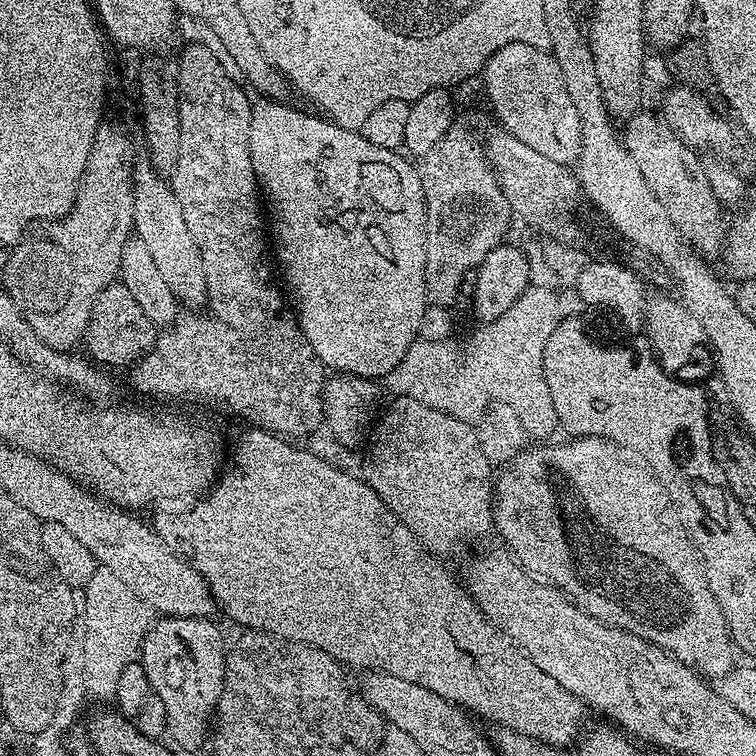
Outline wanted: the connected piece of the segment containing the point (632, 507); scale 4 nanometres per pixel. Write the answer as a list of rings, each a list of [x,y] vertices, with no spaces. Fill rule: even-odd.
[[[578,436],[568,438],[565,444],[548,444],[545,448],[532,447],[525,447],[513,458],[511,464],[501,471],[504,473],[501,476],[499,473],[494,480],[494,528],[495,531],[500,531],[500,536],[504,539],[505,546],[508,547],[505,549],[515,556],[531,576],[560,589],[573,604],[594,618],[598,618],[602,623],[626,630],[666,650],[671,656],[681,660],[687,668],[695,668],[705,678],[727,676],[734,667],[734,661],[732,661],[734,645],[732,634],[728,631],[728,623],[722,614],[722,606],[710,590],[704,563],[700,561],[700,551],[692,545],[688,531],[681,524],[680,517],[676,515],[676,510],[672,507],[672,500],[668,497],[666,486],[652,473],[651,466],[633,448],[627,448],[610,438],[601,436]]]

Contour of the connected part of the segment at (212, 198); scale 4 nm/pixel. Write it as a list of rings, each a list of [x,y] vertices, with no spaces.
[[[188,42],[184,45],[186,46],[181,50],[180,60],[178,56],[178,63],[176,64],[176,81],[178,82],[178,162],[170,174],[170,183],[172,193],[178,198],[178,202],[182,202],[182,214],[186,218],[186,226],[190,226],[190,238],[194,238],[194,246],[198,246],[198,254],[202,254],[202,262],[206,270],[206,286],[208,287],[206,308],[212,311],[212,316],[188,316],[185,320],[183,318],[177,319],[165,331],[169,331],[165,336],[164,333],[157,335],[152,351],[143,360],[131,365],[132,384],[138,391],[149,392],[152,396],[193,396],[196,400],[209,400],[212,404],[221,404],[222,407],[229,408],[230,411],[237,412],[240,416],[245,416],[249,425],[262,428],[265,432],[275,432],[285,438],[304,436],[307,432],[314,431],[316,427],[321,427],[324,419],[326,369],[324,363],[318,358],[318,354],[314,354],[314,346],[310,346],[310,342],[306,342],[306,334],[302,334],[300,324],[296,321],[296,313],[290,307],[281,285],[278,280],[278,285],[276,285],[276,280],[272,277],[274,264],[270,259],[270,244],[269,241],[268,244],[264,241],[266,216],[262,211],[262,193],[256,182],[254,164],[250,162],[250,118],[252,117],[254,104],[253,101],[248,101],[249,93],[242,87],[241,81],[239,79],[236,79],[237,81],[232,80],[233,73],[231,71],[228,73],[224,69],[225,61],[216,57],[206,44]]]

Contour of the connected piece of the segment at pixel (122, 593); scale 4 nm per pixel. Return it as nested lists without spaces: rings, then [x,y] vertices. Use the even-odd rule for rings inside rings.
[[[97,567],[96,573],[88,584],[83,585],[82,591],[82,639],[86,650],[87,695],[92,698],[112,698],[122,670],[141,659],[144,638],[150,627],[150,609],[145,600],[138,598],[138,594],[134,594],[134,590],[130,590],[130,586],[126,586],[126,582],[122,582],[122,578],[114,574],[114,570]]]

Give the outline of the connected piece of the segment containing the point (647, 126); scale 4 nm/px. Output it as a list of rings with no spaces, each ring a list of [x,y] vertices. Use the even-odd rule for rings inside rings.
[[[644,111],[627,117],[625,124],[628,125],[622,128],[624,149],[634,158],[634,166],[642,170],[642,178],[646,178],[650,190],[654,190],[680,235],[701,257],[719,257],[726,239],[726,212],[711,190],[705,161],[700,161],[696,157],[699,156],[697,149],[690,147],[659,115],[651,116]]]

